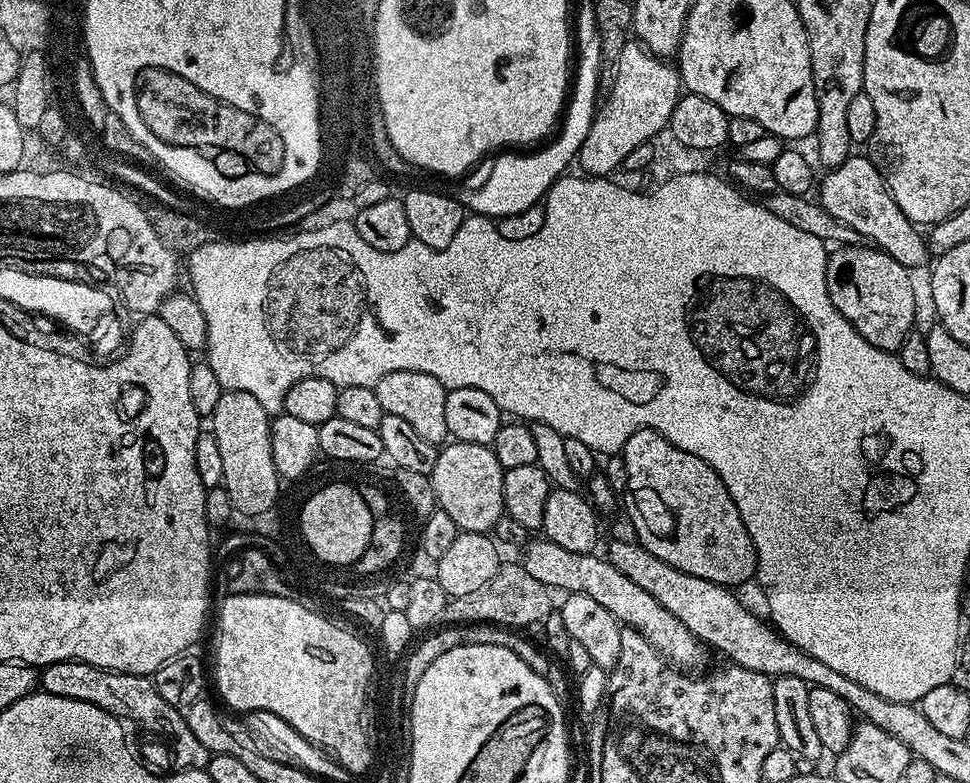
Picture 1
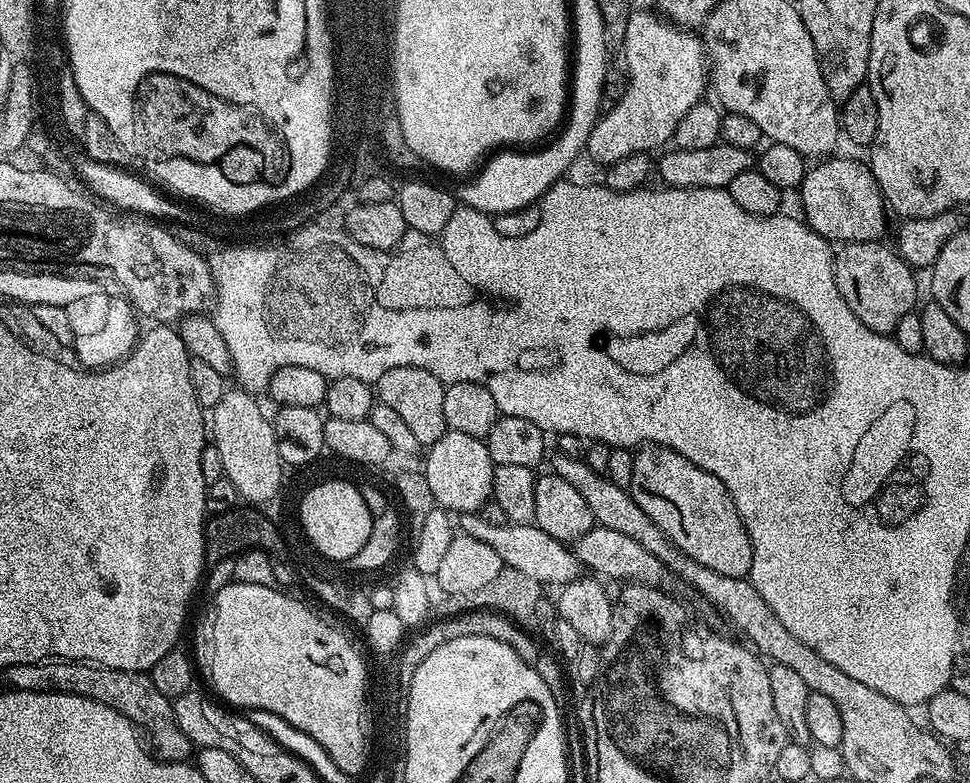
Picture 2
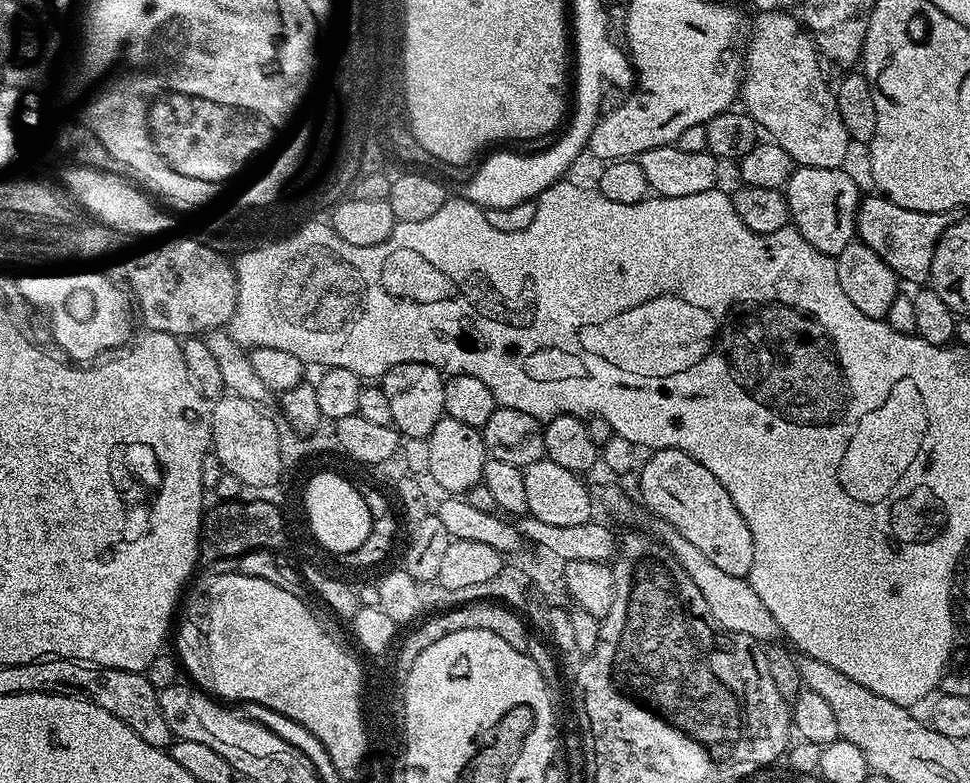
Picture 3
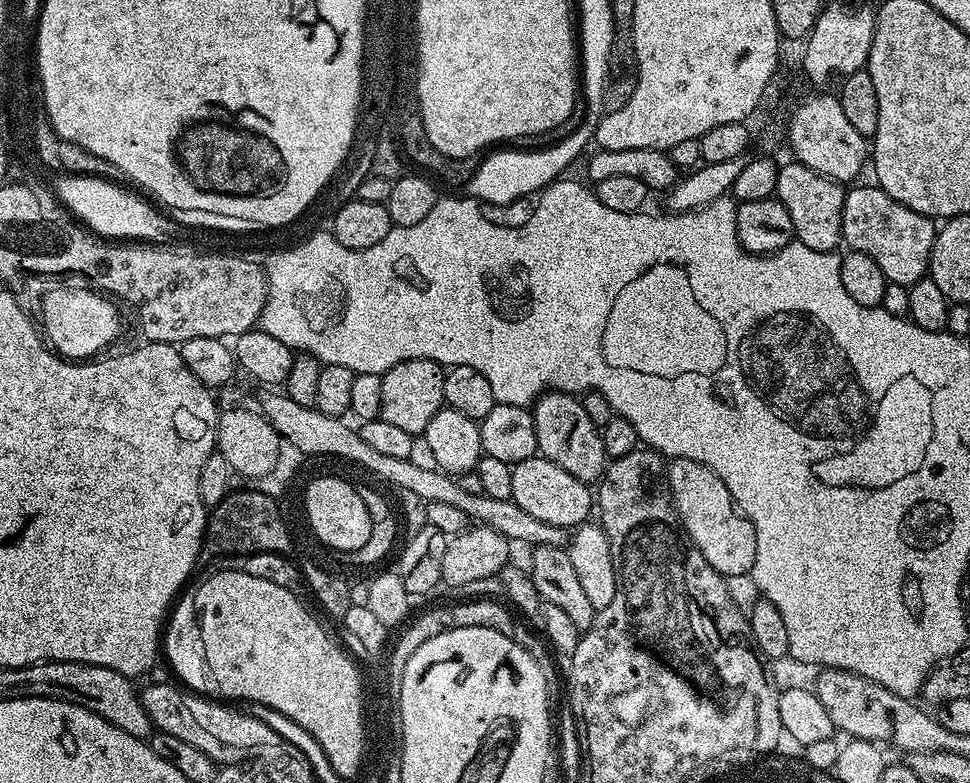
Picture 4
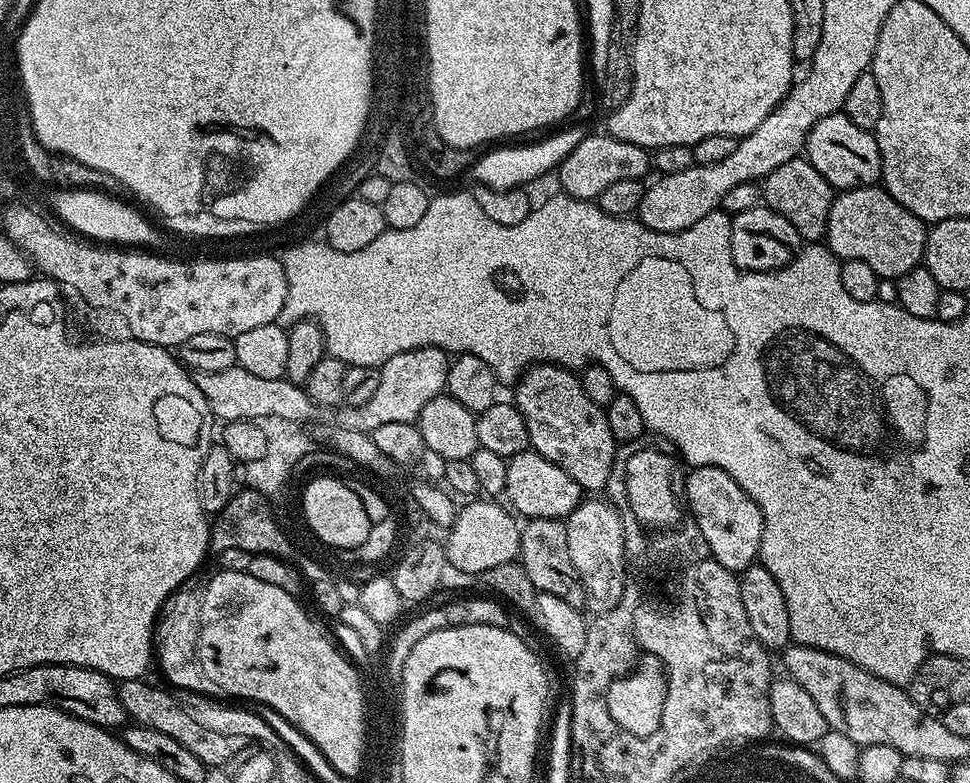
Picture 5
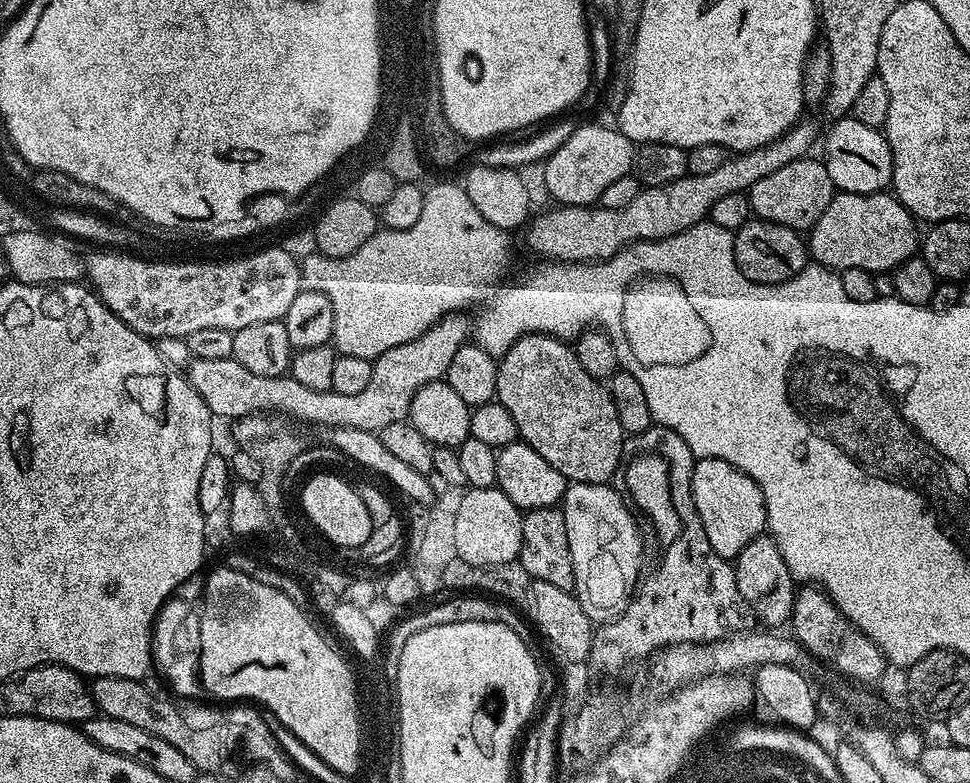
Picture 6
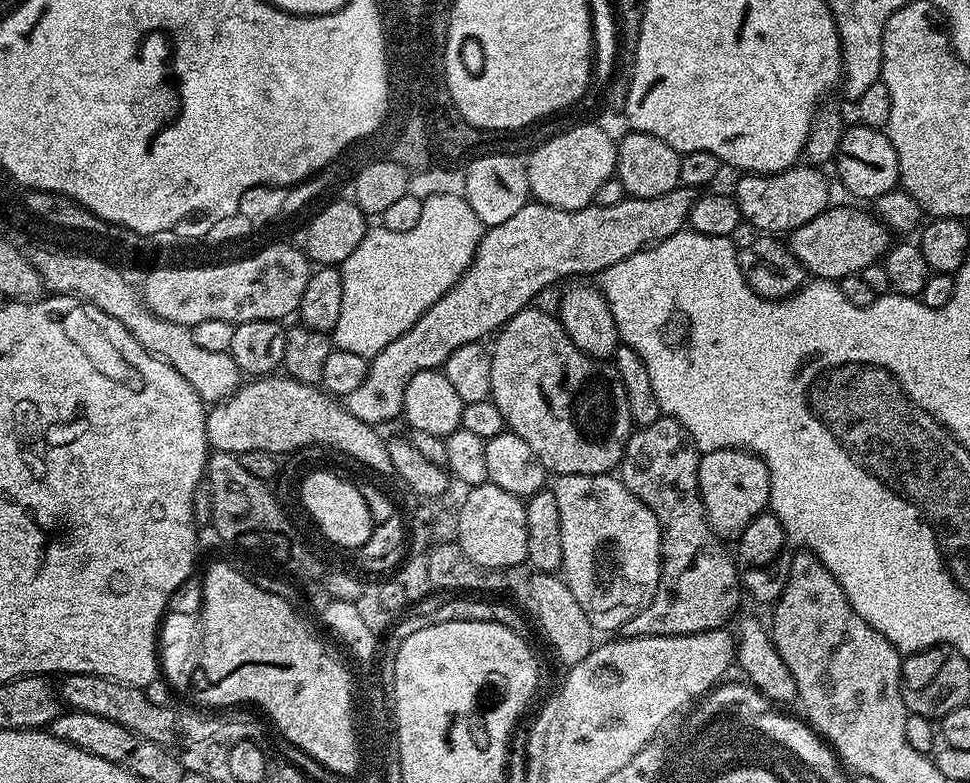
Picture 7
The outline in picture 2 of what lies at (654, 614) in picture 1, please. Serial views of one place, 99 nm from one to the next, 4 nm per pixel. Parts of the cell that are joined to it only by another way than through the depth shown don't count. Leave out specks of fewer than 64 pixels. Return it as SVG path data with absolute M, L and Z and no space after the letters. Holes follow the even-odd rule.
M465 512L459 517L458 528L463 535L478 538L478 542L486 542L486 546L491 546L498 558L502 558L504 567L527 574L541 586L563 586L580 579L582 575L582 565L578 562L575 551L558 538L550 538L546 530L537 528L535 524L508 523L506 526L490 526L490 522L486 522L486 518L479 514Z

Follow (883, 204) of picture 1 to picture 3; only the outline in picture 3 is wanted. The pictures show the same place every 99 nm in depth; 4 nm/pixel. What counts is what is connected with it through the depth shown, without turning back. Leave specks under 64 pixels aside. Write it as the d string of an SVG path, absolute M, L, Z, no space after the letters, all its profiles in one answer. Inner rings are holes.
M797 167L783 189L788 199L791 227L797 228L822 254L835 258L856 236L856 215L860 212L862 191L854 177L844 168Z

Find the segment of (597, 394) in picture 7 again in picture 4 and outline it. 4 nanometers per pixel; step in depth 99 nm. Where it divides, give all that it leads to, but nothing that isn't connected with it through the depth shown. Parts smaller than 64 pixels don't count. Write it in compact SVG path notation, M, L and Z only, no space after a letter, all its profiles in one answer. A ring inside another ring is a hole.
M549 390L536 401L531 413L534 430L538 434L539 455L562 466L566 474L574 474L574 478L583 484L595 485L608 467L610 457L606 454L600 437L601 429L586 415L583 399L570 392Z

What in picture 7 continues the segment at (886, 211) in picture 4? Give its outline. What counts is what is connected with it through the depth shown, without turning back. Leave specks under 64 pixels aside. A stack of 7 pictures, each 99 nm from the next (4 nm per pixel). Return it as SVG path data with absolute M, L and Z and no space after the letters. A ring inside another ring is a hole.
M830 206L822 214L818 214L818 218L810 218L806 226L798 226L794 229L787 237L786 243L792 249L794 258L798 258L798 262L804 267L805 273L822 280L839 282L842 278L858 274L866 266L881 263L893 243L894 236L879 216L871 211L868 212L863 212L860 208Z

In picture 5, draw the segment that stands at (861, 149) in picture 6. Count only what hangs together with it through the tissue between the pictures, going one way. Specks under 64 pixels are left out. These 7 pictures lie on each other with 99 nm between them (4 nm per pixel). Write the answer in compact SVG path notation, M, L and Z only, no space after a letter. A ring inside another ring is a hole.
M843 111L833 116L822 118L810 130L808 141L804 143L806 159L832 184L833 189L847 190L849 188L870 188L880 180L882 170L882 154L878 150L878 142L872 132L862 130L850 122Z

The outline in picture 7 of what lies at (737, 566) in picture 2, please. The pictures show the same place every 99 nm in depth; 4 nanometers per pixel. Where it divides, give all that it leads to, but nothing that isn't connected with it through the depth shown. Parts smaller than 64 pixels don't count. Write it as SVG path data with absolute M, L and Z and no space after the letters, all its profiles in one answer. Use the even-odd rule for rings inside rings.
M719 448L703 453L698 462L698 486L708 524L721 538L739 538L746 526L769 507L770 470L766 462L739 448Z

